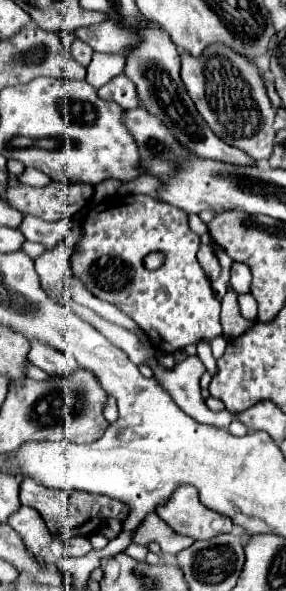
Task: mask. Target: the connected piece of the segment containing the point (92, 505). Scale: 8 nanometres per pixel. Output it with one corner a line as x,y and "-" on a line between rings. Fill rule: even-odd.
33,479
21,483
21,493
19,499
23,505
29,505
41,513
41,517
47,523
47,529
57,537
57,539
69,539
73,535
89,535
99,529
99,523
107,517
117,517
125,519
127,517
127,507
121,501
115,501
111,497
95,495
95,493
85,493
85,491
57,491
57,489
47,489
-
89,521
89,527
81,527
83,523

